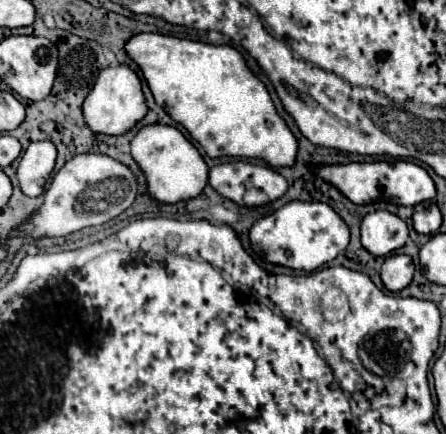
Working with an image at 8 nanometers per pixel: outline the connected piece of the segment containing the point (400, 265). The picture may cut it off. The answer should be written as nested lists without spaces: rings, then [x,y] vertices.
[[[393,254],[383,262],[381,280],[391,292],[403,290],[413,280],[413,260],[407,254]]]

